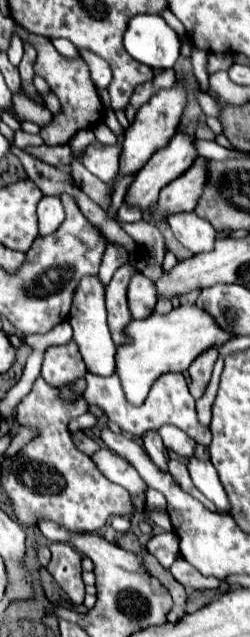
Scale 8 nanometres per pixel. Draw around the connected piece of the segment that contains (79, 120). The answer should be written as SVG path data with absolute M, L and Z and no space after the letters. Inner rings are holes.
M16 25L16 35L20 35L22 41L26 43L32 43L38 51L38 57L36 57L36 63L34 63L34 71L36 75L40 75L42 79L48 81L52 93L60 99L62 103L62 113L54 115L54 121L46 127L40 129L40 137L44 139L44 143L48 147L56 147L56 145L66 145L72 135L76 135L76 131L80 129L88 129L88 127L94 127L96 123L100 123L104 119L104 107L100 103L100 97L96 93L96 87L92 83L92 77L90 77L90 71L88 71L88 65L82 61L82 59L64 59L56 49L54 45L50 43L50 39L46 37L40 37L40 35L34 35L30 31L26 31L24 27Z

